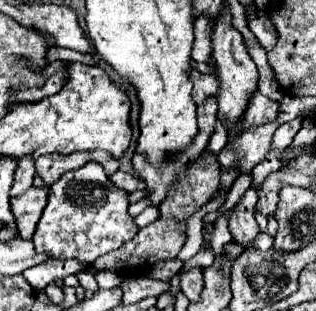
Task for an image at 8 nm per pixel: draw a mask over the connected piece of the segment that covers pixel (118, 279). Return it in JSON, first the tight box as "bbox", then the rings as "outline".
{"bbox":[94,270,122,288],"outline":[[[98,270],[94,274],[94,278],[96,278],[100,288],[116,288],[116,286],[122,284],[122,276],[114,270]]]}

